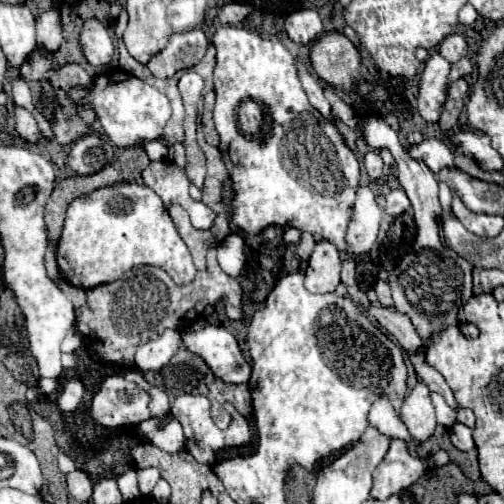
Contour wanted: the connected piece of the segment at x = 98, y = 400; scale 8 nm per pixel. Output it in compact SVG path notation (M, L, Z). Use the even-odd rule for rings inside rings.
M111 375L93 397L91 417L105 427L137 425L151 417L149 403L149 393L137 383L127 381L121 375Z

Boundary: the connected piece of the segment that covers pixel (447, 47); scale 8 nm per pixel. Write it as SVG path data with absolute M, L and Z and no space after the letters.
M449 35L443 39L443 43L439 45L439 53L449 61L449 63L457 63L461 57L467 55L467 41L461 35Z

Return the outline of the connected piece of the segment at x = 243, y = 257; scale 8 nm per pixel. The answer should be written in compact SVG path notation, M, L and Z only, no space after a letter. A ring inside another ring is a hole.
M237 233L227 235L227 239L221 241L221 245L217 247L219 265L231 277L237 277L241 273L241 269L245 267L245 261L247 261L247 253L249 253L249 249L247 249L243 237Z

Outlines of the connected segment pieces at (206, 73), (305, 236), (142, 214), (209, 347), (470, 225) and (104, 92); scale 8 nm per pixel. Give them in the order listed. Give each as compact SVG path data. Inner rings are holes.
M213 45L207 49L205 57L199 61L199 75L205 79L205 83L213 83L213 67L215 67L215 49Z
M301 233L301 239L299 239L299 243L297 243L297 255L299 255L299 259L301 259L303 265L309 261L313 249L315 249L315 239L313 239L313 235L311 235L311 233Z
M117 183L113 187L103 187L91 195L83 195L75 199L69 205L67 215L65 215L65 227L63 227L63 235L59 239L59 249L57 249L57 263L59 263L63 277L69 283L77 287L85 287L85 289L117 281L123 273L139 265L161 267L163 271L169 273L169 277L177 285L191 283L197 273L191 253L185 241L181 239L181 235L177 233L161 199L155 195L153 189L145 185L137 185L137 183Z
M205 325L199 331L185 329L181 341L191 353L197 353L225 383L249 381L251 365L243 359L237 339L223 327Z
M453 195L453 213L465 225L465 229L469 229L471 233L475 233L479 237L495 237L503 229L503 217L499 217L499 215L477 215L477 213L469 211L457 195Z
M115 71L115 73L121 79L111 81L109 75L101 73L93 79L89 89L81 89L81 87L69 89L67 99L71 101L73 107L89 103L93 107L97 119L101 121L105 133L109 135L109 141L117 147L133 147L133 145L141 145L145 141L161 139L163 127L171 117L169 99L135 75L123 73L123 71Z

